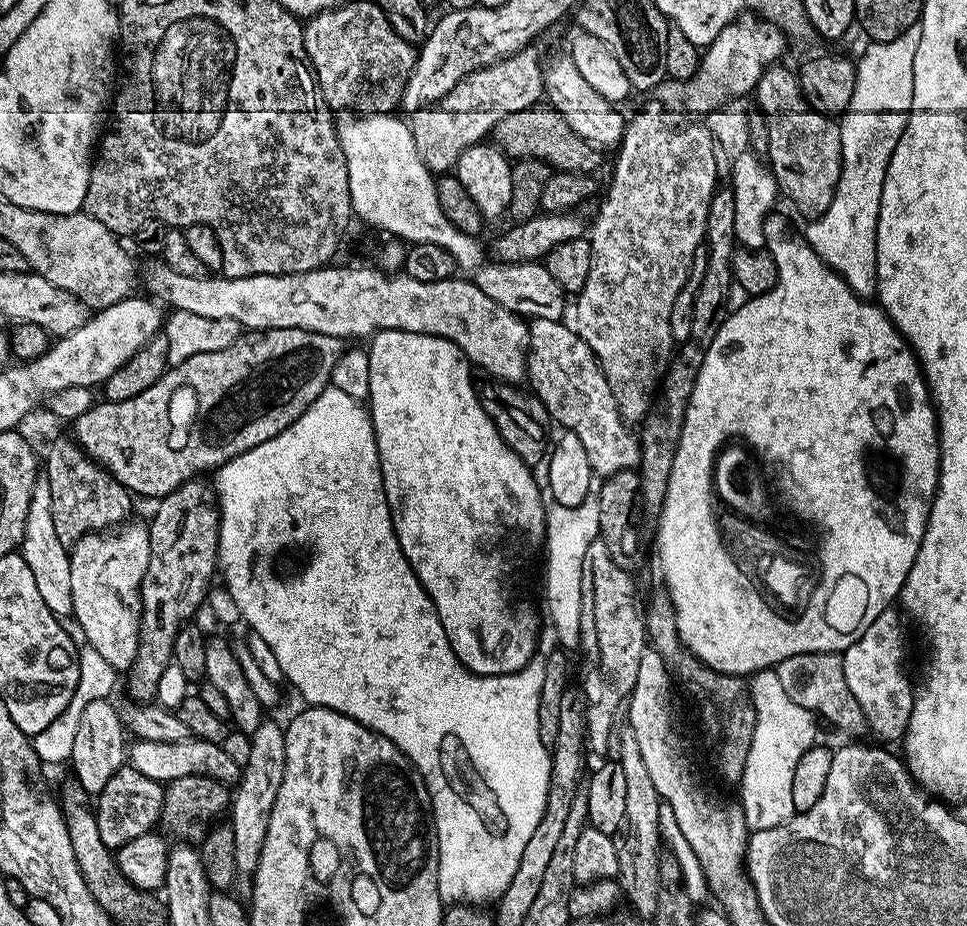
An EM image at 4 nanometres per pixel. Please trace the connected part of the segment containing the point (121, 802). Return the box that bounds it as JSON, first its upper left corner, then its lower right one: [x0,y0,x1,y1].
[94,766,165,850]

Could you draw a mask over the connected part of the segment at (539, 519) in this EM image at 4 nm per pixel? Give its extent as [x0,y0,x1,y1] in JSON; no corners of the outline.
[366,330,546,678]

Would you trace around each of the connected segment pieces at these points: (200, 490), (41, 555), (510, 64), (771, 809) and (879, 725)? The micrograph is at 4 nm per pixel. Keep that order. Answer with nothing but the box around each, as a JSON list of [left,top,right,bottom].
[[127,478,220,702],[18,479,71,618],[410,46,545,174],[738,670,817,832],[842,606,914,741]]

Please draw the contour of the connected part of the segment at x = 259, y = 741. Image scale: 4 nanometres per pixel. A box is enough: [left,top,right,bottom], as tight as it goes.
[230,719,286,874]

